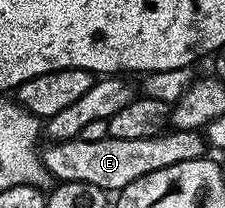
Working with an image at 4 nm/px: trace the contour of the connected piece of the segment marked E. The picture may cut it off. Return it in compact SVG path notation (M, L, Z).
M170 128L164 134L147 140L115 140L111 137L103 140L72 138L66 142L49 142L46 147L46 150L44 147L40 151L40 155L50 179L57 182L83 180L83 184L95 184L107 192L120 192L127 184L131 184L151 172L159 172L159 168L171 168L171 164L183 164L187 160L199 160L206 157L207 154L206 135L201 130L179 130L176 128Z

